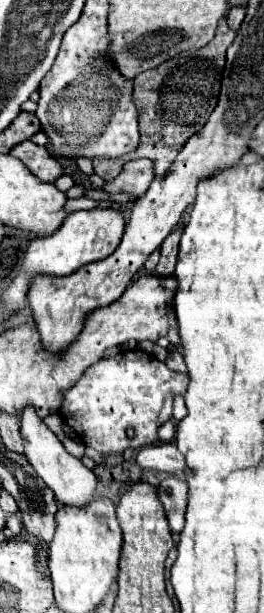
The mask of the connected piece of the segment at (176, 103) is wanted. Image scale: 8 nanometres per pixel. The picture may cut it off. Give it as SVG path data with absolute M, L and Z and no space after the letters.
M227 16L219 20L215 38L193 52L181 52L175 58L163 62L155 70L147 70L135 78L133 86L133 102L139 112L139 132L141 142L137 150L133 150L127 156L119 158L93 158L93 170L103 180L113 180L121 166L135 158L151 158L155 162L155 174L161 176L171 166L171 160L177 158L177 152L183 148L183 144L197 134L203 124L207 122L209 114L213 112L213 106L217 104L219 90L221 90L221 76L225 66L225 50L233 44L237 32L227 26Z

